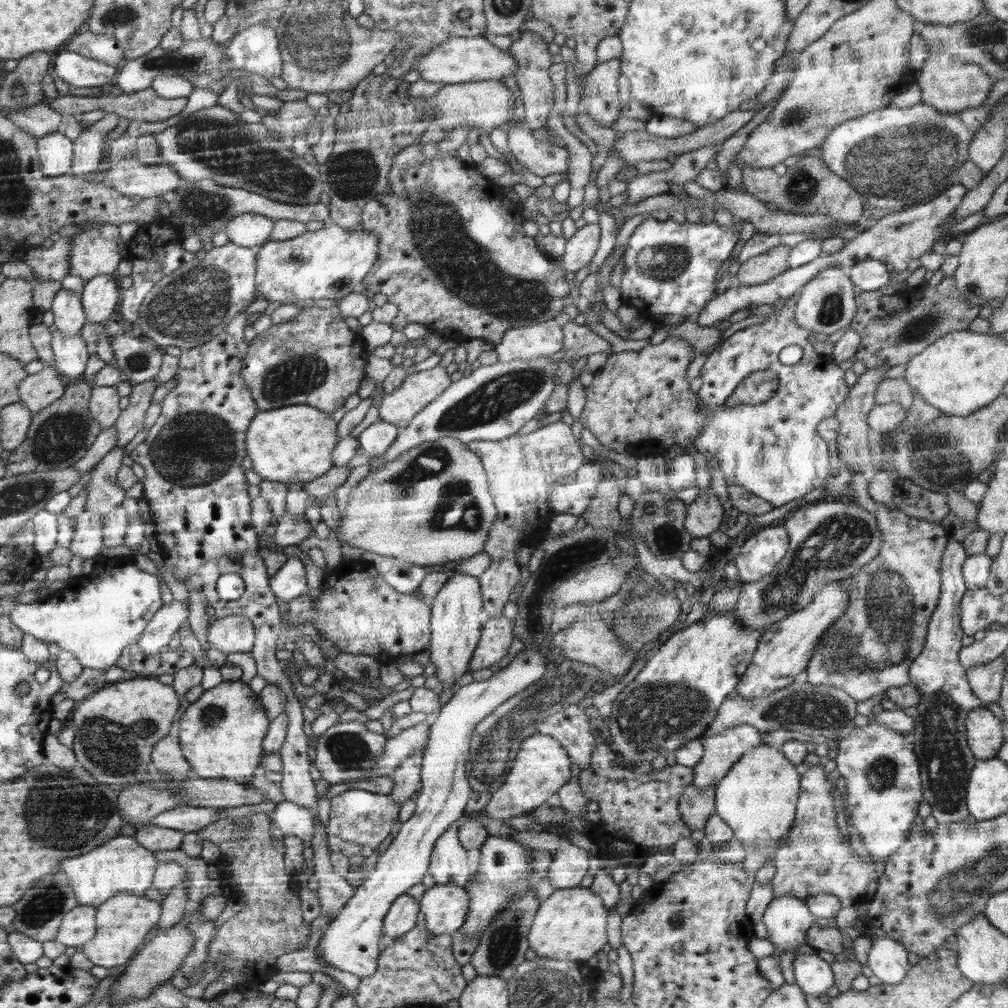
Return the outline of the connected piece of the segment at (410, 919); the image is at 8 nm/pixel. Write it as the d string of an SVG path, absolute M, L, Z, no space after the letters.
M409 894L400 895L385 918L386 941L395 941L408 934L421 920L421 905Z

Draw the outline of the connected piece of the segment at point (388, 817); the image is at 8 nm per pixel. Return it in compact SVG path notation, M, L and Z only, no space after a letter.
M347 790L330 800L327 843L332 851L344 856L368 857L374 854L378 845L390 834L398 821L401 804L386 793L367 790Z

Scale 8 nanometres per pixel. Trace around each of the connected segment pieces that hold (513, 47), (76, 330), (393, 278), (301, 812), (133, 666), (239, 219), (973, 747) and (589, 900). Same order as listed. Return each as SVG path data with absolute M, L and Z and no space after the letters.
M532 30L521 33L520 39L509 46L509 51L519 64L519 70L515 72L518 88L522 93L525 110L526 126L536 130L546 124L548 115L553 106L553 85L548 75L548 68L551 65L551 54L548 51L548 43Z
M60 289L55 292L51 307L54 324L64 336L81 334L81 328L88 321L85 316L81 293Z
M415 142L398 152L393 160L392 170L389 171L390 186L386 191L386 196L374 196L374 199L366 204L365 211L362 212L361 216L361 229L364 232L374 234L378 238L378 252L380 253L380 257L373 265L373 269L365 277L365 280L362 280L362 290L372 291L375 294L385 294L387 302L397 306L396 318L389 325L396 331L402 330L410 322L420 322L420 324L428 326L430 322L436 322L436 320L442 320L442 318L452 318L448 314L420 314L420 308L422 308L422 312L476 312L476 314L460 314L460 316L454 314L454 328L474 328L474 330L454 330L454 334L460 337L457 342L483 339L498 346L505 333L510 329L525 327L534 323L544 323L550 318L558 316L558 312L564 308L564 296L570 292L570 288L562 280L564 272L556 264L552 266L552 262L542 252L538 252L534 238L525 235L523 223L526 219L522 214L522 202L512 202L505 195L504 187L498 186L493 179L482 176L473 166L463 165L458 160L458 157L439 153L436 158L426 160L420 154L420 151L420 143Z
M284 801L277 804L271 813L274 828L282 831L284 836L294 835L301 838L306 844L310 844L314 838L314 814L309 808Z
M132 643L122 651L116 666L131 672L136 677L174 675L183 668L192 666L194 657L178 648L162 647L156 654L148 656L139 644Z
M242 214L229 220L224 229L230 243L244 247L264 245L274 228L275 219L262 214Z
M984 707L974 708L966 717L967 744L976 761L1000 755L1004 745L1001 722Z
M585 887L556 889L542 901L542 912L529 932L533 955L554 960L589 961L606 944L606 916L601 896Z

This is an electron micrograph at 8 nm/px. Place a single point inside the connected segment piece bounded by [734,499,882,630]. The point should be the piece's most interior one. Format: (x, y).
(832, 539)

